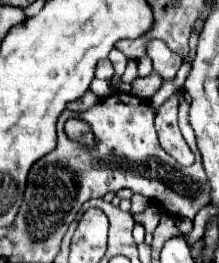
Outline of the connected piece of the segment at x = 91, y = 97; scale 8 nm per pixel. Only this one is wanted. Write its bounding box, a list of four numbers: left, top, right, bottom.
[67,89,97,111]

